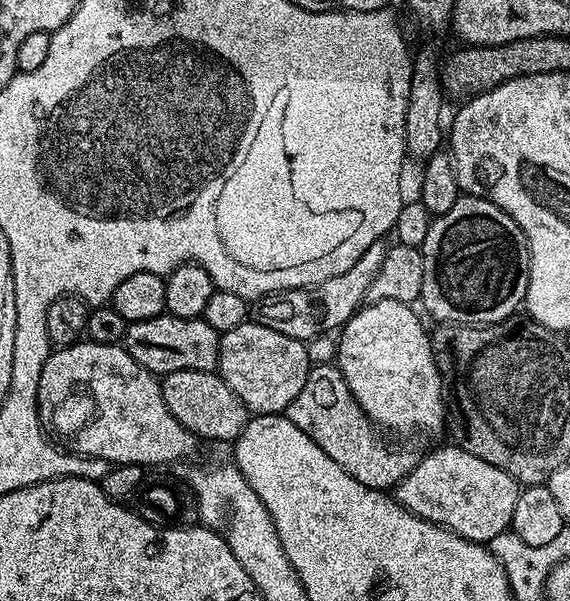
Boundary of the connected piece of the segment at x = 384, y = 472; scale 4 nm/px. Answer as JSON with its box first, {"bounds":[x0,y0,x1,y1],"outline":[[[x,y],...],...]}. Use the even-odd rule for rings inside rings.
{"bounds":[288,364,421,489],"outline":[[[329,364],[309,367],[306,386],[302,386],[298,398],[294,398],[288,407],[288,420],[294,422],[294,426],[306,434],[306,438],[318,442],[318,446],[322,446],[322,450],[326,450],[326,454],[330,454],[330,458],[334,458],[334,462],[338,462],[338,466],[350,474],[350,478],[358,478],[362,486],[395,489],[402,478],[414,470],[421,453],[411,452],[408,448],[388,449],[387,442],[383,440],[385,437],[350,394],[350,386],[346,386],[339,367]]]}

